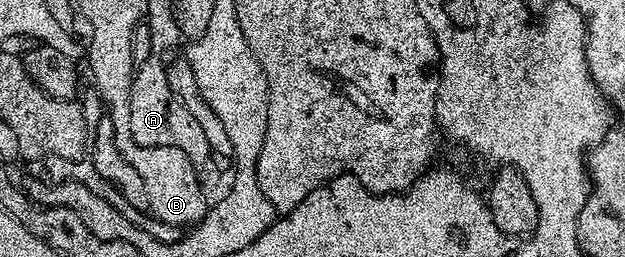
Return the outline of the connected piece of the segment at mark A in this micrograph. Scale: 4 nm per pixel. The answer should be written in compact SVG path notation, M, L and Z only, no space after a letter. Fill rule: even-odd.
M157 55L149 56L138 67L135 87L127 90L129 97L129 137L132 144L148 151L152 145L173 145L178 154L193 165L201 165L209 157L209 137L195 114L173 98L169 73Z

